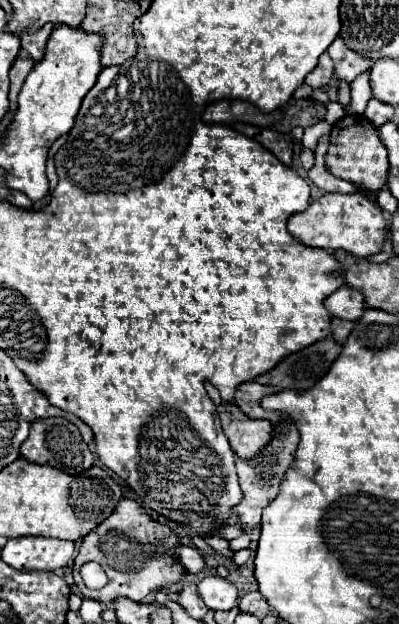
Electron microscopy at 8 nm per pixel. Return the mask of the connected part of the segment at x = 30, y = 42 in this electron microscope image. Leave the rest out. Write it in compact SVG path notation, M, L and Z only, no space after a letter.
M46 24L46 26L42 26L38 32L22 32L22 34L20 34L22 48L24 48L36 62L44 56L46 40L48 40L52 28L54 28L54 24Z

